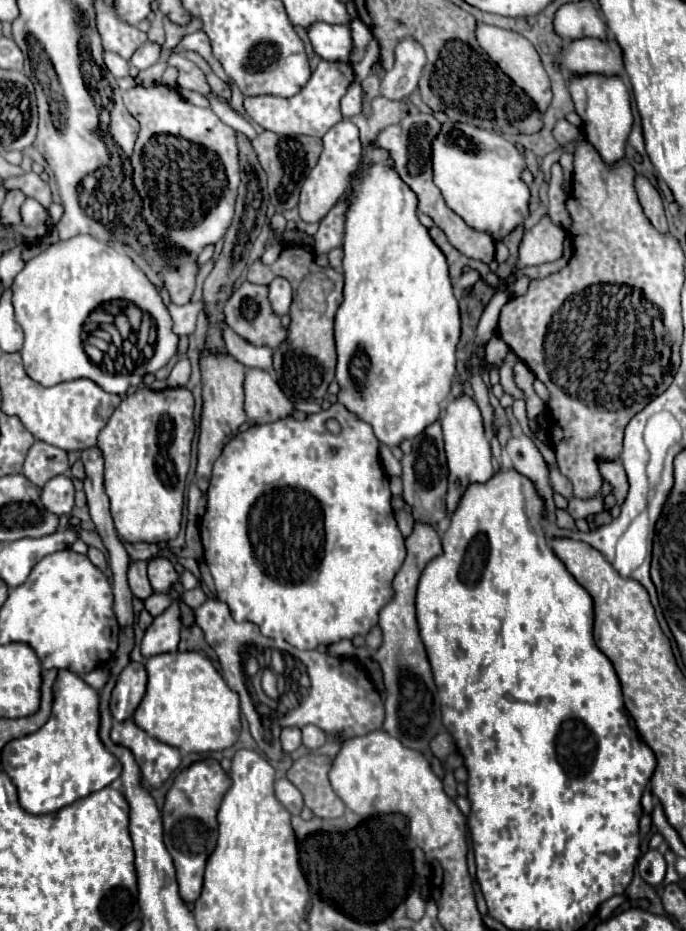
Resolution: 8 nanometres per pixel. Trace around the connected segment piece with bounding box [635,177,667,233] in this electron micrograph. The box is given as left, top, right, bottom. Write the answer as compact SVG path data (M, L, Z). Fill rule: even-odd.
M635 177L635 191L637 191L639 203L643 207L643 213L651 221L651 225L659 233L667 233L667 219L665 219L665 211L663 211L663 201L661 201L661 195L657 193L657 189L645 177Z

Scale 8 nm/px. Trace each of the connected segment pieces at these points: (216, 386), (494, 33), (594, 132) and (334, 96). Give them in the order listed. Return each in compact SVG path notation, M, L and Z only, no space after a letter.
M209 351L201 357L201 377L203 377L203 413L199 427L199 463L197 463L197 485L203 493L207 493L211 467L215 459L221 455L223 447L239 433L239 427L245 423L243 411L243 379L245 367L235 361L231 355L219 357Z
M483 23L477 25L477 41L485 49L485 53L499 65L499 69L507 77L511 77L511 81L517 87L523 87L523 91L527 91L529 99L535 103L537 111L543 115L551 103L551 85L549 85L549 77L539 61L535 47L523 35L519 35L515 31L507 31L507 29L491 27L491 25L483 25Z
M585 75L569 77L569 93L575 103L577 115L583 119L583 131L587 141L599 151L607 165L615 165L625 157L625 143L631 133L633 115L631 115L631 97L625 81L621 77L603 77L603 75Z
M321 61L311 75L309 83L289 99L273 97L273 95L261 95L261 97L247 97L245 99L245 111L247 115L257 121L263 129L273 131L277 135L311 135L311 137L323 137L337 121L339 121L339 101L345 95L347 87L353 81L353 69L349 63L331 63Z

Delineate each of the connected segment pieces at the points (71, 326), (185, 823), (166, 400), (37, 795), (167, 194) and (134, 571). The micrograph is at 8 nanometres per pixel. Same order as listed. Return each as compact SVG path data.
M77 235L67 241L57 241L49 249L27 261L23 271L15 277L11 291L15 321L25 331L25 343L21 349L23 365L27 375L43 387L53 387L63 381L87 377L95 381L101 389L123 395L129 387L137 387L141 383L141 377L135 373L111 375L101 371L101 367L95 365L83 351L83 323L95 307L107 301L131 301L157 321L155 353L159 355L153 355L155 359L151 367L161 369L177 353L179 337L171 331L173 321L161 301L157 287L127 255L117 253L111 245L101 243L91 235Z
M203 759L183 769L171 789L167 791L165 811L163 811L163 829L165 829L165 847L173 857L179 881L179 893L183 901L193 903L203 889L203 871L207 857L217 845L217 809L223 793L229 789L229 777L223 771L221 787L221 765L215 759Z
M141 387L119 403L105 429L99 433L97 447L105 459L105 493L111 501L115 529L123 541L161 543L177 537L183 517L183 493L191 463L191 443L195 437L193 409L195 401L187 387L167 387L163 391Z
M59 669L49 721L39 731L7 743L1 765L17 787L21 807L29 813L55 813L111 785L121 775L121 763L99 739L99 693L73 671Z
M135 85L123 91L123 101L141 125L131 163L135 169L133 185L143 199L143 217L155 235L199 255L205 245L217 243L225 235L235 215L235 195L239 187L239 147L235 143L235 129L225 125L209 107L195 107L167 85Z
M133 561L129 565L129 587L139 599L147 599L149 595L153 595L153 589L147 579L147 561Z

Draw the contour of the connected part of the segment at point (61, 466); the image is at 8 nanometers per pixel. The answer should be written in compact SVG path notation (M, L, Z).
M35 441L27 453L23 475L37 487L43 487L49 479L63 475L67 469L69 469L69 459L63 449L43 441Z

